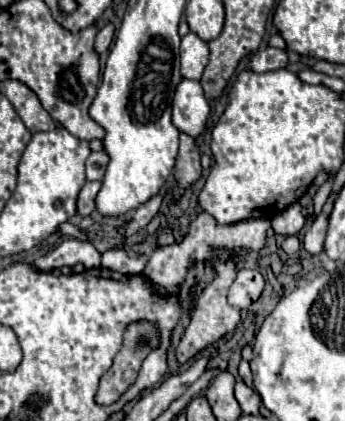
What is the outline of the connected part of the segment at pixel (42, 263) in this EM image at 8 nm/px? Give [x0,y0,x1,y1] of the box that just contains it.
[32,238,100,272]

